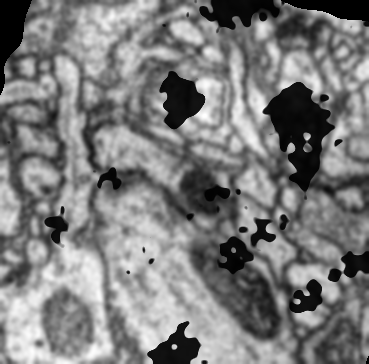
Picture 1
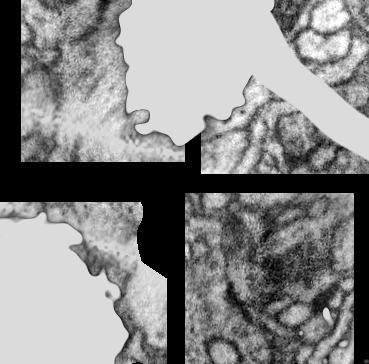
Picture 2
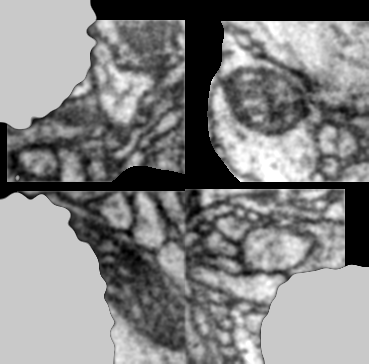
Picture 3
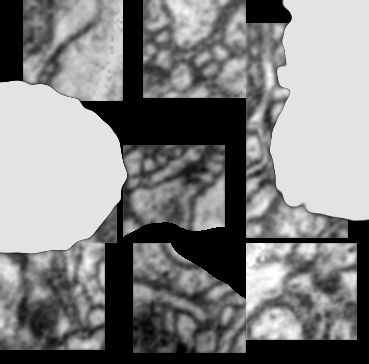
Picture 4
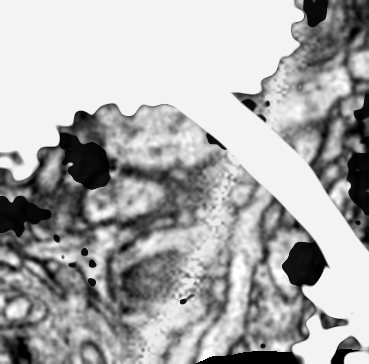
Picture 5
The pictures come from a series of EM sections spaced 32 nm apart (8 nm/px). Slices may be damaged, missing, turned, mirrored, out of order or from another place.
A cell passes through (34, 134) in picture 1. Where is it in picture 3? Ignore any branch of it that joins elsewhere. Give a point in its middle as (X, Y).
(73, 173)

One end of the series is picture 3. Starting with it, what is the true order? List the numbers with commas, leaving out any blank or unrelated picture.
3, 5, 2, 4, 1

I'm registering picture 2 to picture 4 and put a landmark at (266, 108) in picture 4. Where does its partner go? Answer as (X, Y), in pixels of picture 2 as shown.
(298, 30)

